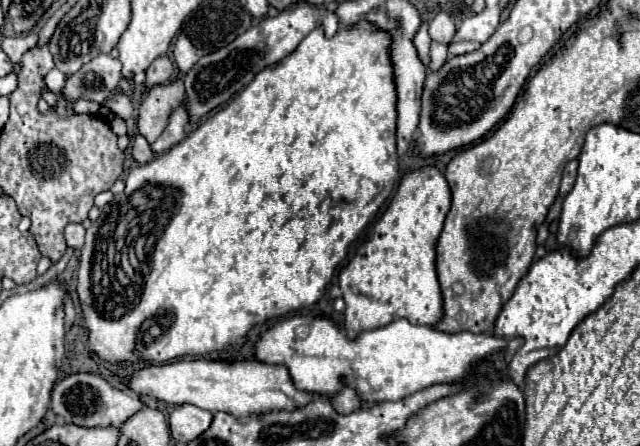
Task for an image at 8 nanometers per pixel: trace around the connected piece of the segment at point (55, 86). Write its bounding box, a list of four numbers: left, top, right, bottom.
[44,69,66,95]

